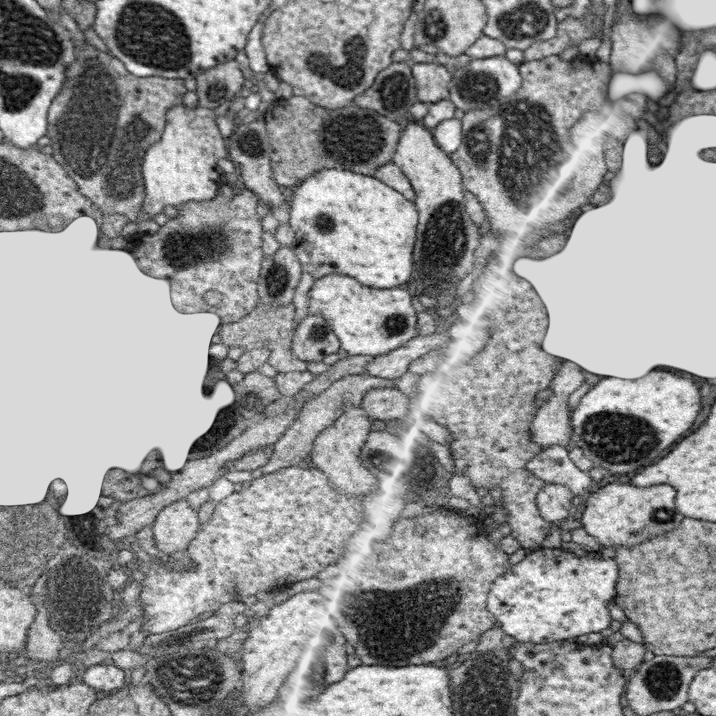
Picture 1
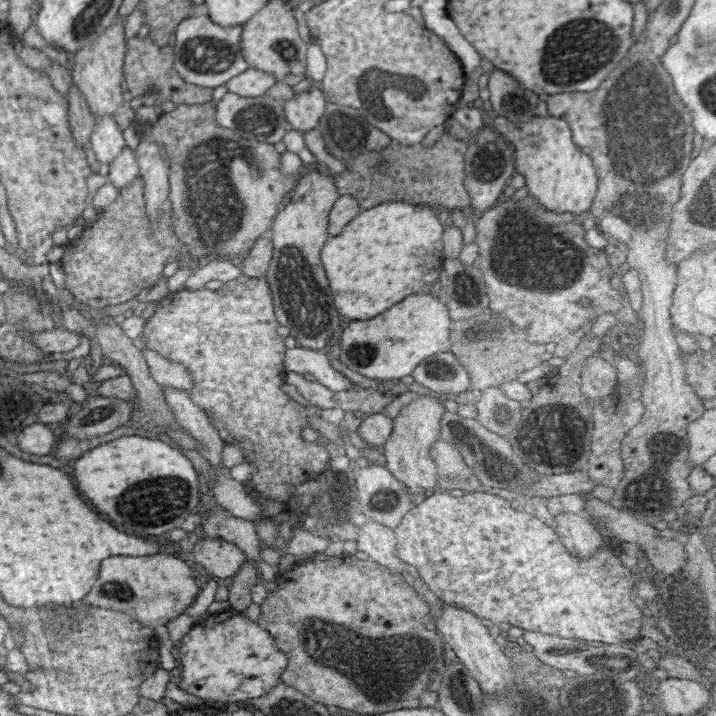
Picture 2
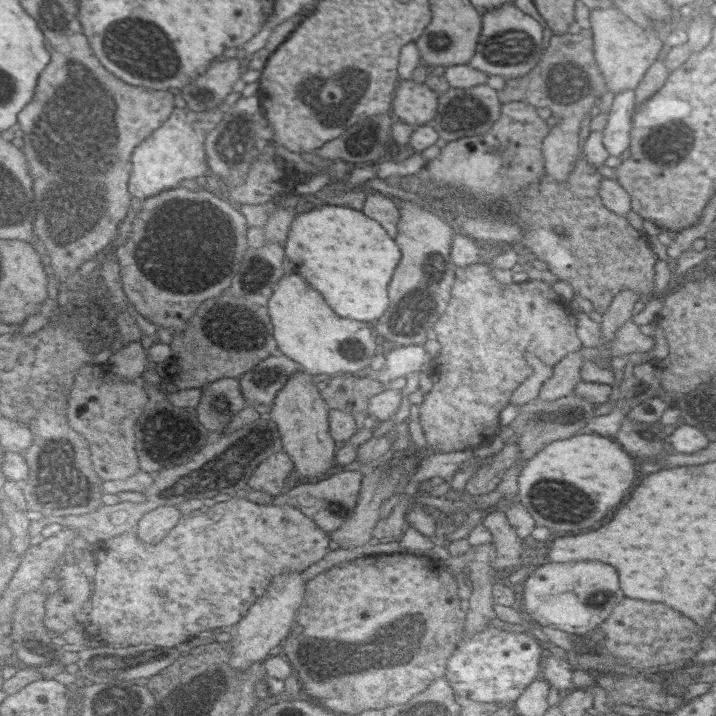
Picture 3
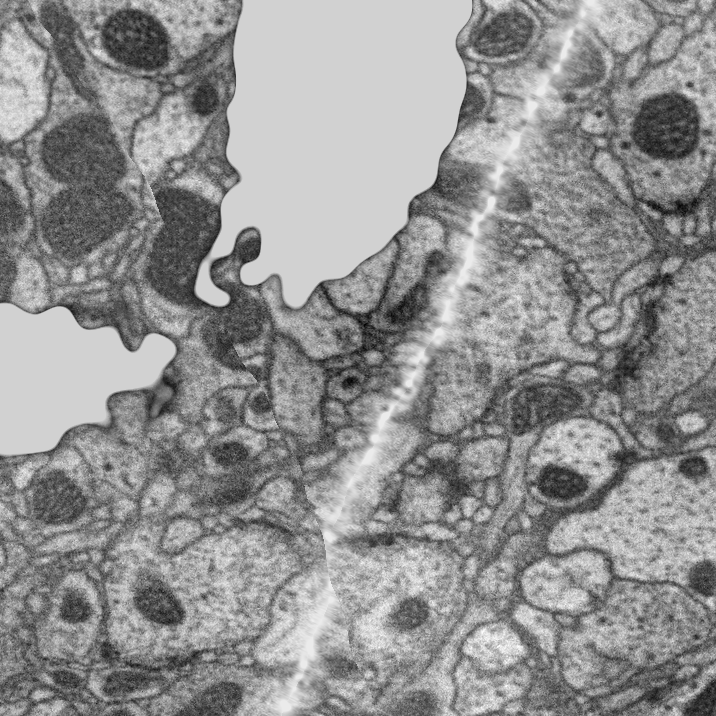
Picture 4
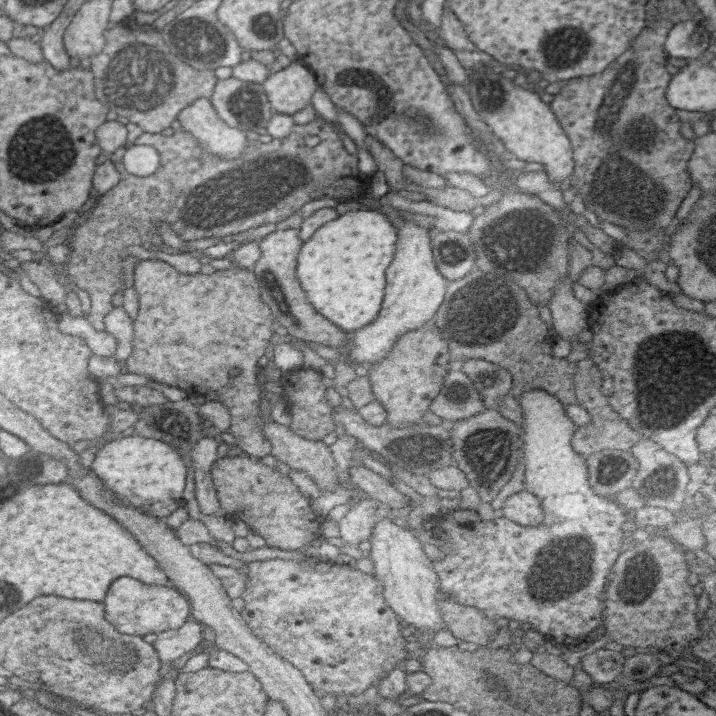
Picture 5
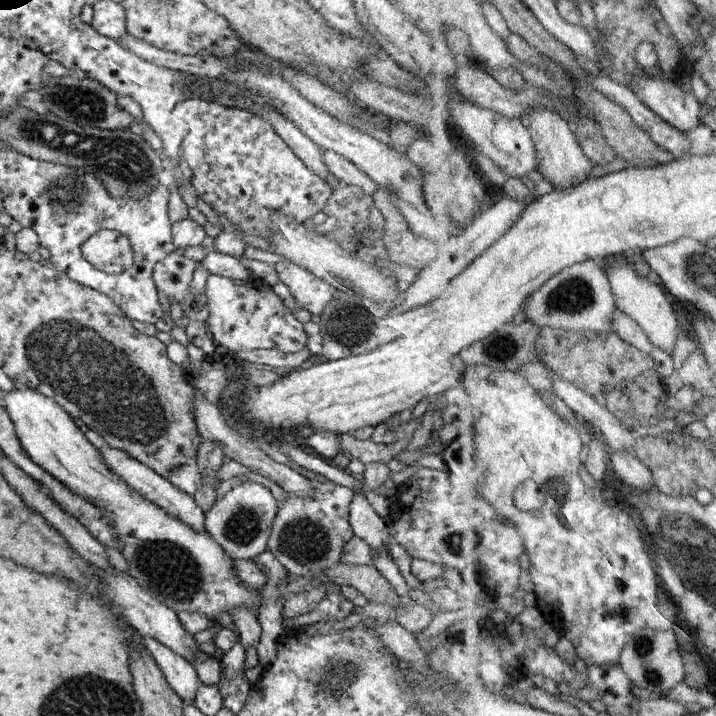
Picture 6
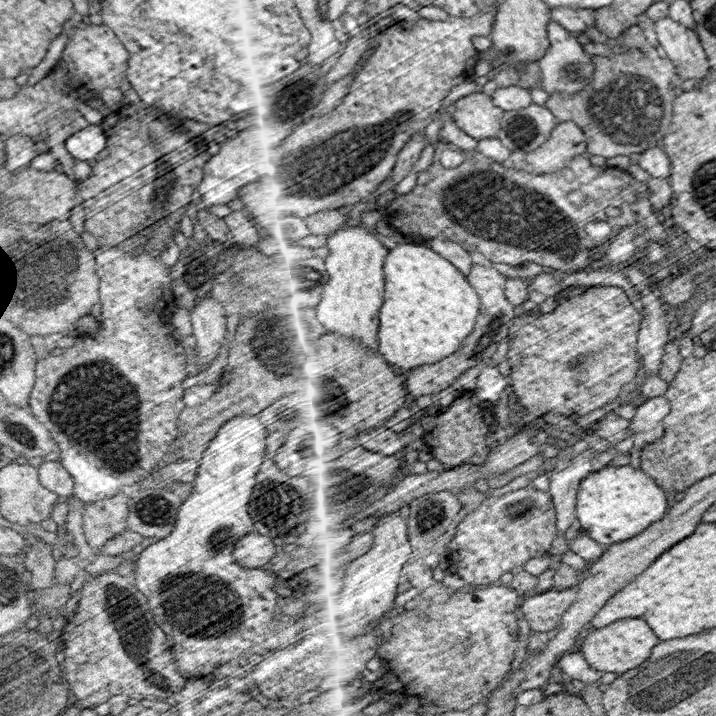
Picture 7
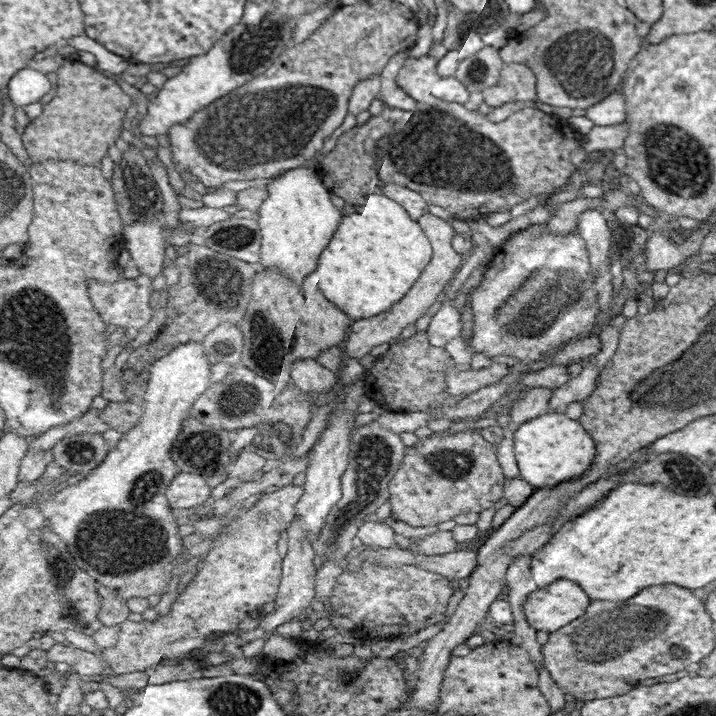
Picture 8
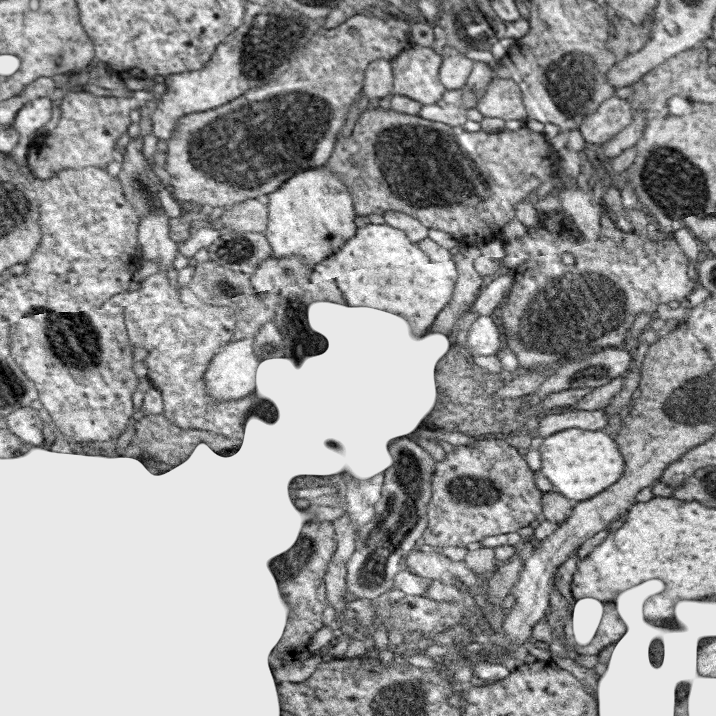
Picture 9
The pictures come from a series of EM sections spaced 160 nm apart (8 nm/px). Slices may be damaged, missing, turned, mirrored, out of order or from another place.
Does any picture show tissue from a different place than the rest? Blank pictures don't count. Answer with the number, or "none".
6

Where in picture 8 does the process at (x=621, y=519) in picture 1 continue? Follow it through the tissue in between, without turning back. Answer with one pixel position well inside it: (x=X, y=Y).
(x=553, y=606)

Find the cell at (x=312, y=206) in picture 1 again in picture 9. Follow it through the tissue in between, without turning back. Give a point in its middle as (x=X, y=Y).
(x=396, y=285)

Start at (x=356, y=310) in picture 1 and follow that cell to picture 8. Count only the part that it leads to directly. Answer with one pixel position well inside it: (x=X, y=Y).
(x=297, y=221)

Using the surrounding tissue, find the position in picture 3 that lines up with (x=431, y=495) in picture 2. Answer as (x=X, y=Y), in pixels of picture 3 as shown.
(x=284, y=495)

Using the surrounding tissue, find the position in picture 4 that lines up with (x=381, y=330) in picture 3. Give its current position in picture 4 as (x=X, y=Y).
(x=373, y=322)

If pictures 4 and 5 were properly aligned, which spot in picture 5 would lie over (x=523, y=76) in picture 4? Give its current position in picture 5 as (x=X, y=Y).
(x=186, y=83)

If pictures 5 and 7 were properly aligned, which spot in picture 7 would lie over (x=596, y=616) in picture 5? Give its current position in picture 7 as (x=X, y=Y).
(x=167, y=660)

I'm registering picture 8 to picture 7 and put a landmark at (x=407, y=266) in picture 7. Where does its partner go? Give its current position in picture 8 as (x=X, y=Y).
(x=342, y=229)

